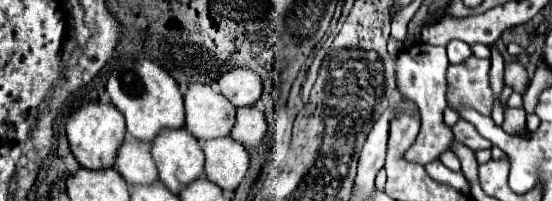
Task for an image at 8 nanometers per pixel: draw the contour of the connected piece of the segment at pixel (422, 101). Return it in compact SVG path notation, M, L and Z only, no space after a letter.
M415 44L411 48L405 48L397 58L397 86L403 96L413 98L413 102L419 106L421 112L421 130L415 140L415 144L407 150L407 158L411 162L433 162L439 158L439 154L447 152L449 146L455 142L451 130L443 124L443 110L445 110L445 70L449 66L447 54L443 46L431 46L431 44Z

